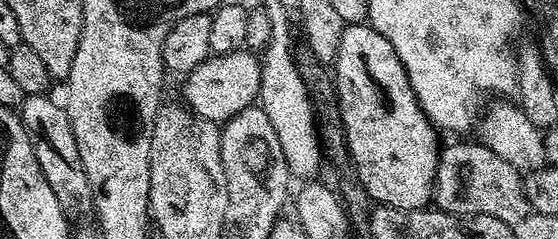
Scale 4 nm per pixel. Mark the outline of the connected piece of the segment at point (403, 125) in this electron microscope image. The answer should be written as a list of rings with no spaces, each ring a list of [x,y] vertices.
[[[349,23],[345,26],[342,33],[342,41],[338,41],[338,53],[334,60],[334,86],[336,89],[335,102],[340,103],[340,119],[344,122],[344,139],[348,142],[348,155],[352,158],[352,167],[356,170],[356,179],[364,186],[364,191],[373,200],[376,205],[385,207],[397,207],[403,211],[422,211],[425,210],[433,202],[432,190],[434,189],[434,181],[436,180],[436,170],[438,169],[438,161],[440,160],[440,152],[442,143],[439,143],[438,132],[432,123],[426,117],[426,113],[420,107],[419,101],[416,100],[414,89],[410,89],[410,81],[406,77],[406,69],[402,65],[402,61],[398,61],[398,53],[394,53],[394,45],[390,45],[390,41],[386,41],[386,37],[382,37],[382,33],[378,33],[368,23]]]

